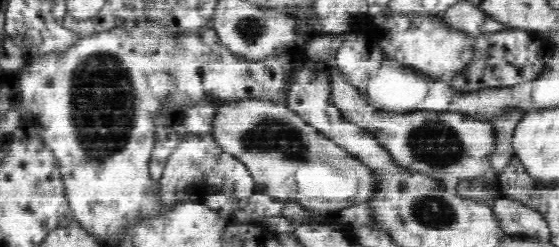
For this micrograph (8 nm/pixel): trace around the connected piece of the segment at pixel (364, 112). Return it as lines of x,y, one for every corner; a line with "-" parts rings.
331,64
331,66
333,103
342,111
344,117
375,136
390,153
395,164
406,167
412,172
431,177
440,188
452,196
457,196
458,184
462,180
479,176
480,173
487,172
492,168
490,157
497,150
497,144
500,142
500,136
498,136
497,128
494,128
493,123
477,117
470,117
468,114
458,111
418,110
418,112
394,113
386,112
384,109
374,109
366,97
362,96
355,86
346,82
346,79
342,79
334,65

